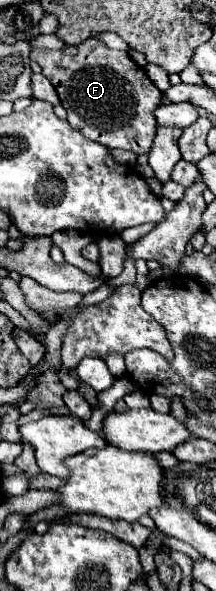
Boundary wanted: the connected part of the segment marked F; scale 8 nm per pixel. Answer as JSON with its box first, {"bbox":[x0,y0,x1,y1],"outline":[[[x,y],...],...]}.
{"bbox":[31,38,161,152],"outline":[[[89,38],[79,46],[63,46],[61,50],[33,48],[31,60],[43,68],[43,76],[55,86],[67,110],[67,122],[85,138],[107,148],[149,152],[157,132],[153,110],[161,104],[161,90],[127,52],[111,50],[105,42]]]}

